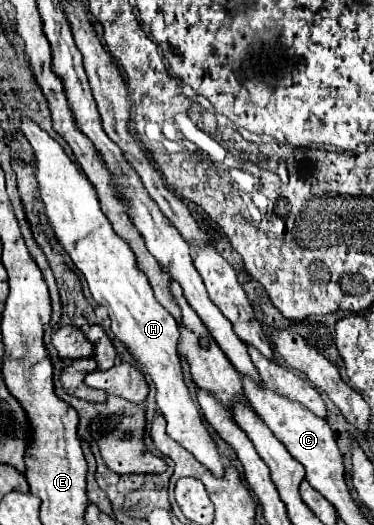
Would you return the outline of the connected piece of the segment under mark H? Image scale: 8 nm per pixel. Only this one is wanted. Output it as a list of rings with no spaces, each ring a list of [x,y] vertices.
[[[22,117],[20,131],[34,151],[36,181],[40,197],[44,201],[48,223],[58,243],[86,277],[94,301],[108,309],[112,333],[118,341],[126,345],[144,375],[150,377],[150,381],[154,383],[156,403],[168,423],[168,435],[178,441],[186,451],[190,451],[200,463],[204,463],[214,475],[222,475],[224,461],[218,455],[216,445],[202,423],[202,413],[192,401],[182,377],[180,355],[176,351],[180,339],[176,319],[154,299],[148,279],[136,267],[136,257],[132,249],[116,235],[116,231],[112,231],[110,221],[100,211],[98,195],[92,183],[88,183],[86,175],[64,153],[64,149],[30,117]]]

